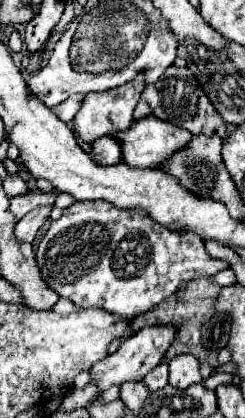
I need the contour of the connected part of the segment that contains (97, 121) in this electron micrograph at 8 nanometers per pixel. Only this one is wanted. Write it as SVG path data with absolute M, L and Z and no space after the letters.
M139 75L137 79L133 79L131 83L127 83L123 87L115 87L111 91L101 91L99 95L95 95L95 93L85 95L85 99L81 103L81 109L73 119L75 137L79 137L79 139L83 139L85 143L91 145L99 137L129 131L131 119L133 119L133 109L135 109L137 101L139 101L139 95L141 95L143 87L145 87L145 83L143 83L143 77Z

